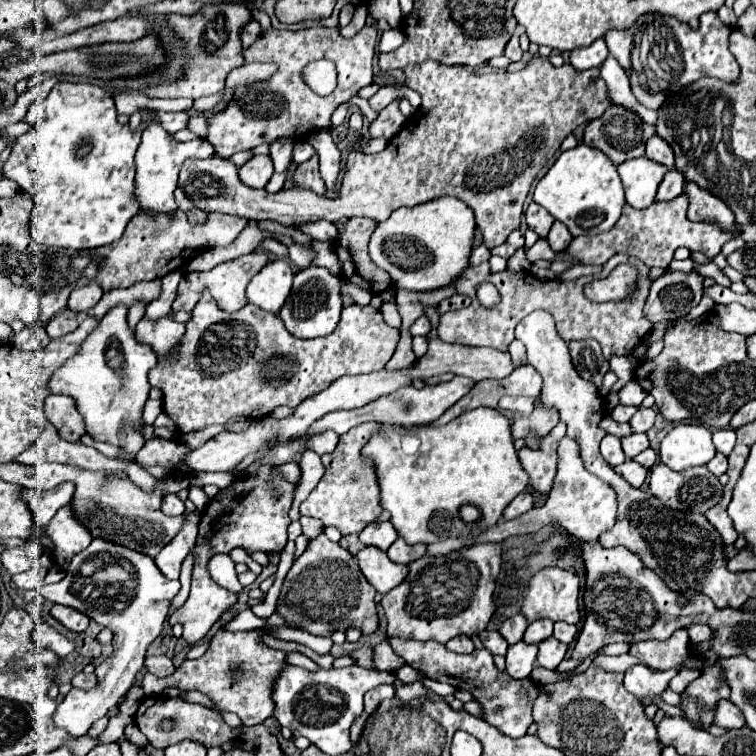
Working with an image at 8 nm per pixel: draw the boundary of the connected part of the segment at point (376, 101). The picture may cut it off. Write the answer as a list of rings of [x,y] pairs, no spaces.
[[[381,87],[371,99],[369,105],[379,113],[381,109],[385,109],[395,97],[419,97],[415,91],[411,89],[395,89],[395,87]]]

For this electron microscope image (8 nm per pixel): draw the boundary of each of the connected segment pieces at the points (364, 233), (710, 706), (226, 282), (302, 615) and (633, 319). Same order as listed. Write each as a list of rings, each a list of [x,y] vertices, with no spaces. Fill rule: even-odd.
[[[353,217],[347,221],[339,233],[339,239],[335,241],[335,253],[341,261],[345,279],[369,289],[373,295],[391,287],[389,273],[381,271],[369,256],[368,243],[375,227],[377,223],[373,219]]]
[[[715,661],[713,665],[705,667],[701,677],[689,683],[685,691],[687,693],[681,693],[685,715],[699,727],[701,723],[711,725],[717,701],[727,699],[731,689],[727,689],[727,681],[723,681],[723,669],[719,669],[719,661]]]
[[[253,251],[249,255],[241,255],[237,259],[219,263],[217,267],[213,267],[209,271],[203,271],[203,273],[185,273],[179,287],[177,287],[177,297],[173,301],[173,313],[175,311],[191,311],[195,307],[195,303],[201,299],[203,293],[211,293],[211,297],[219,303],[219,307],[223,311],[237,311],[237,309],[245,307],[245,303],[247,303],[245,287],[251,281],[251,277],[267,265],[267,261],[269,259],[263,251]]]
[[[325,533],[309,541],[305,553],[285,575],[277,599],[277,613],[291,627],[321,637],[331,637],[333,631],[347,631],[351,627],[357,627],[363,633],[373,633],[377,629],[375,589],[361,573],[357,557],[339,543],[329,541]]]
[[[615,255],[602,266],[602,269],[604,272],[600,276],[584,276],[575,281],[557,281],[557,279],[541,281],[535,275],[531,275],[529,271],[493,273],[493,271],[489,271],[489,263],[469,267],[467,271],[463,271],[463,277],[459,277],[459,281],[457,281],[457,293],[471,297],[471,305],[465,309],[457,309],[457,311],[449,311],[449,313],[441,315],[439,327],[437,327],[439,339],[445,343],[461,343],[461,345],[475,345],[475,347],[483,345],[483,347],[493,347],[497,351],[507,351],[509,343],[515,339],[513,331],[515,331],[517,323],[523,317],[527,317],[529,313],[533,313],[535,309],[543,309],[553,315],[555,329],[557,329],[559,337],[563,337],[563,341],[569,343],[569,341],[595,339],[595,341],[599,341],[605,359],[611,359],[613,355],[631,355],[635,351],[635,347],[645,341],[645,335],[653,327],[653,323],[643,317],[643,305],[645,305],[649,285],[651,285],[651,281],[647,279],[649,267],[639,263],[635,257]],[[621,263],[629,263],[638,271],[637,289],[629,297],[629,301],[609,301],[609,303],[589,301],[583,295],[583,285],[591,279],[605,277],[607,271],[611,271]],[[483,281],[491,281],[493,285],[497,285],[497,289],[501,293],[499,305],[491,311],[483,309],[475,299],[475,287]]]

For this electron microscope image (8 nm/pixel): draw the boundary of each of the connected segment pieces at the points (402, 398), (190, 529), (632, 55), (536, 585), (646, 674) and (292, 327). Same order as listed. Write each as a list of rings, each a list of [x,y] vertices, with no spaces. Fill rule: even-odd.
[[[455,377],[447,383],[439,383],[435,387],[429,387],[425,385],[423,389],[415,389],[415,387],[405,387],[405,389],[399,389],[395,391],[393,395],[387,395],[387,397],[381,397],[379,401],[373,401],[365,407],[359,407],[359,409],[351,409],[351,411],[333,411],[329,413],[327,417],[323,417],[321,421],[317,421],[307,435],[317,435],[317,433],[323,433],[327,429],[333,429],[335,433],[343,435],[347,433],[351,427],[355,425],[361,425],[365,421],[381,421],[381,423],[387,423],[387,425],[423,425],[423,423],[431,423],[435,419],[441,417],[443,411],[447,411],[453,403],[457,403],[463,395],[467,395],[471,391],[475,383],[467,377]]]
[[[189,513],[185,515],[187,525],[177,533],[177,537],[163,547],[163,551],[155,557],[157,567],[167,579],[179,579],[179,569],[183,559],[189,555],[189,551],[195,547],[195,537],[197,537],[197,523],[201,519],[201,513]]]
[[[703,13],[697,31],[675,17],[643,15],[629,29],[613,29],[603,39],[607,41],[609,53],[619,61],[619,65],[623,65],[637,101],[647,109],[657,111],[671,93],[697,79],[713,77],[731,85],[739,79],[739,63],[729,51],[729,35],[731,27],[721,23],[717,13]]]
[[[547,567],[541,569],[529,583],[529,593],[523,601],[521,613],[529,619],[529,621],[537,621],[537,619],[553,619],[553,621],[565,621],[565,623],[579,623],[581,621],[581,613],[579,613],[579,579],[577,575],[559,569],[559,567]]]
[[[633,665],[625,671],[625,689],[643,701],[661,699],[661,693],[669,687],[669,681],[677,675],[679,669],[651,669],[647,665]]]
[[[307,267],[307,269],[295,273],[291,295],[285,301],[279,315],[281,315],[287,331],[293,337],[315,339],[315,337],[325,337],[325,335],[333,333],[333,329],[339,321],[341,307],[343,307],[343,303],[341,303],[341,293],[339,293],[339,279],[333,277],[325,267]]]

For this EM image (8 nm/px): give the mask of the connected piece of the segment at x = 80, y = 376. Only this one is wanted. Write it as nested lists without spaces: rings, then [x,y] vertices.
[[[117,305],[101,319],[97,329],[81,345],[81,351],[55,371],[49,381],[49,389],[51,393],[69,395],[77,401],[87,433],[95,441],[103,441],[137,455],[145,445],[145,437],[141,429],[133,427],[133,423],[139,423],[143,417],[143,405],[149,399],[151,389],[147,373],[155,365],[155,353],[145,345],[139,345],[127,325],[127,307]]]

